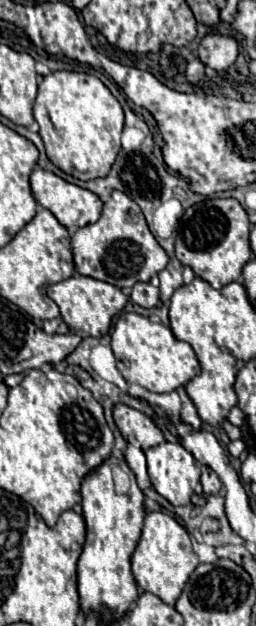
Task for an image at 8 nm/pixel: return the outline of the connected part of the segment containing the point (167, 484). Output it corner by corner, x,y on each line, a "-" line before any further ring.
162,442
146,452
154,490
172,506
186,506
200,484
200,464
180,442

